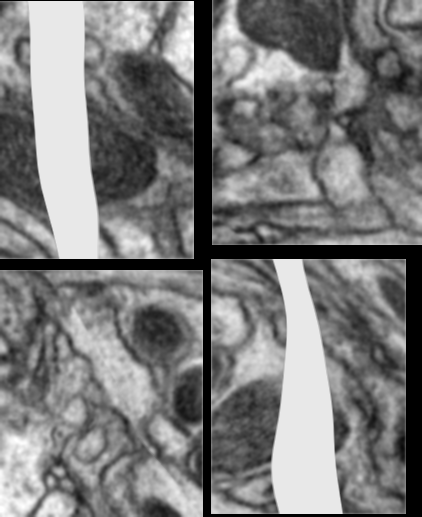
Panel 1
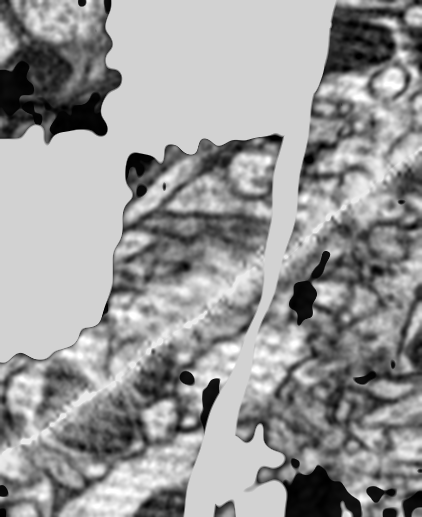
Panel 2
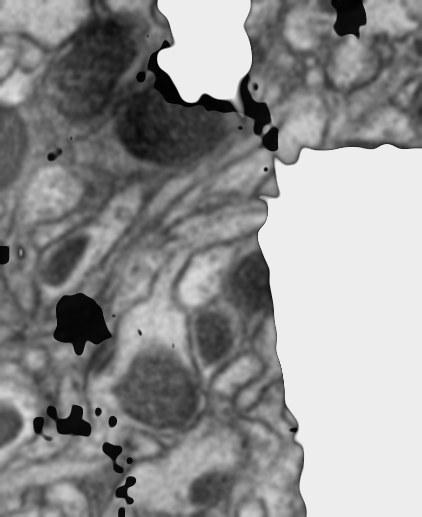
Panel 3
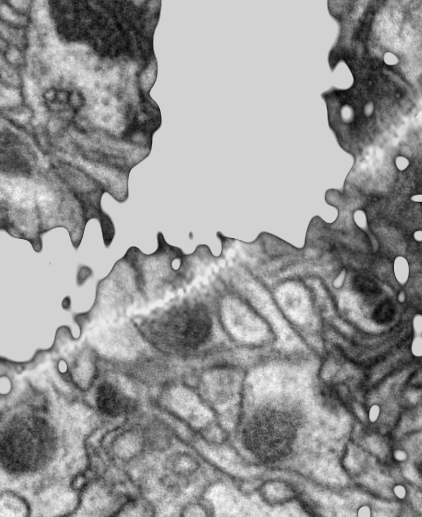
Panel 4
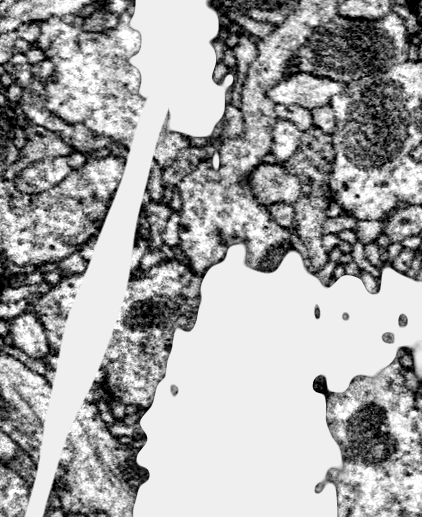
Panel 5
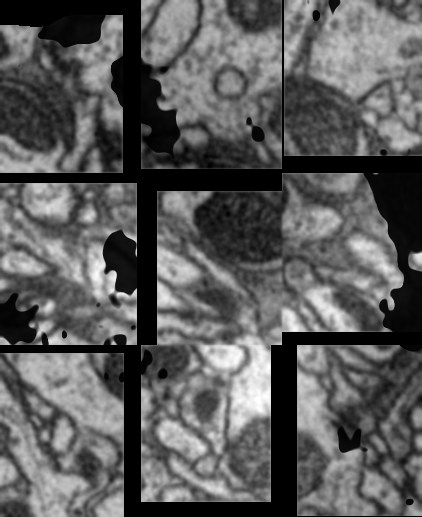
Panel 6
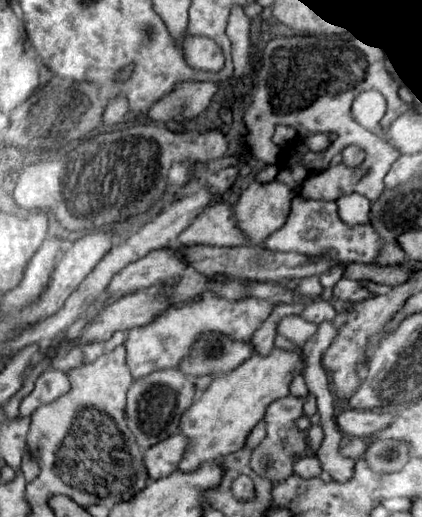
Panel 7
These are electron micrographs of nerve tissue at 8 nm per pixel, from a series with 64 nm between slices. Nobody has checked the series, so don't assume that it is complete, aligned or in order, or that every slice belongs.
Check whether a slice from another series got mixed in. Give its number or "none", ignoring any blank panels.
5

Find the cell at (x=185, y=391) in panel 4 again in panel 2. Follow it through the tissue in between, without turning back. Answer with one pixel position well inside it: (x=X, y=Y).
(x=159, y=423)

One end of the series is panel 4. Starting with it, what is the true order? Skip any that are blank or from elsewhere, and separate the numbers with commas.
4, 6, 3, 1, 7, 2

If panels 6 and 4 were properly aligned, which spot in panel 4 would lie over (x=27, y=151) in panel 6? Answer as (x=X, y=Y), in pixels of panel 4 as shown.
(x=103, y=63)

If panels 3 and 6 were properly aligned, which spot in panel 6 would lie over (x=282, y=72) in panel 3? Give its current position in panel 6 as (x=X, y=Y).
(x=118, y=201)

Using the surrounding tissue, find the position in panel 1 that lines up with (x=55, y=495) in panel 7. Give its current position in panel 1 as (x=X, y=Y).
(x=344, y=462)

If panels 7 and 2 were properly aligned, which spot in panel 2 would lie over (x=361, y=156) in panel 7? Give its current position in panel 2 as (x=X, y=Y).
(x=369, y=130)

